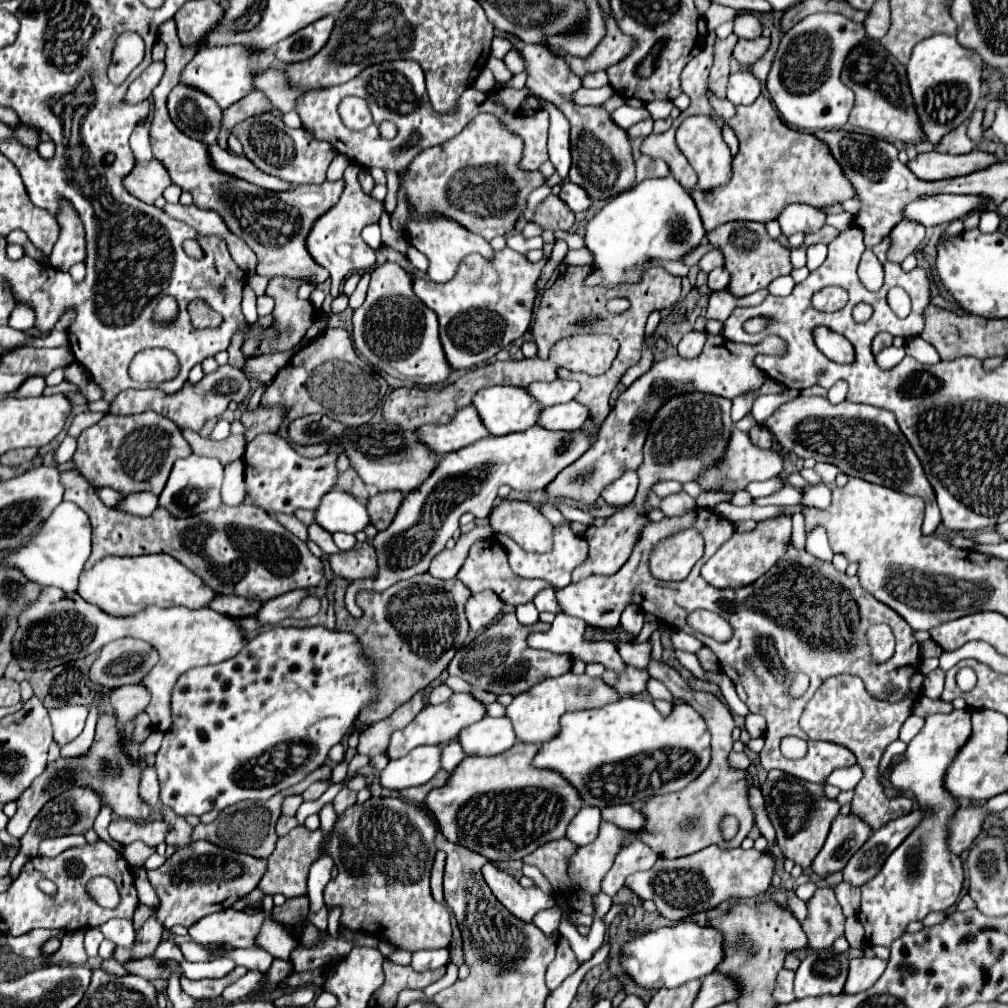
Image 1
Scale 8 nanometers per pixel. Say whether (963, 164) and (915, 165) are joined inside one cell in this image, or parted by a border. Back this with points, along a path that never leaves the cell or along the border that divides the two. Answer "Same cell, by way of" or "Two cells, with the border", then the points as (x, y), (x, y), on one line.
Same cell, by way of (939, 170)

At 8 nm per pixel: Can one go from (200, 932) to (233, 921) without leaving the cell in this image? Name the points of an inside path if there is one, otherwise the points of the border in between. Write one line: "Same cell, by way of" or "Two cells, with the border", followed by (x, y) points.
Same cell, by way of (217, 932)

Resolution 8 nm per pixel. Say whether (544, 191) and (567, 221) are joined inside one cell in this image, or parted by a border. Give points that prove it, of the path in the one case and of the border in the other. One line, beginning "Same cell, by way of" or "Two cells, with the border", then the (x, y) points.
Two cells, with the border (532, 222), (534, 213), (536, 213), (536, 207), (548, 195), (552, 194)

